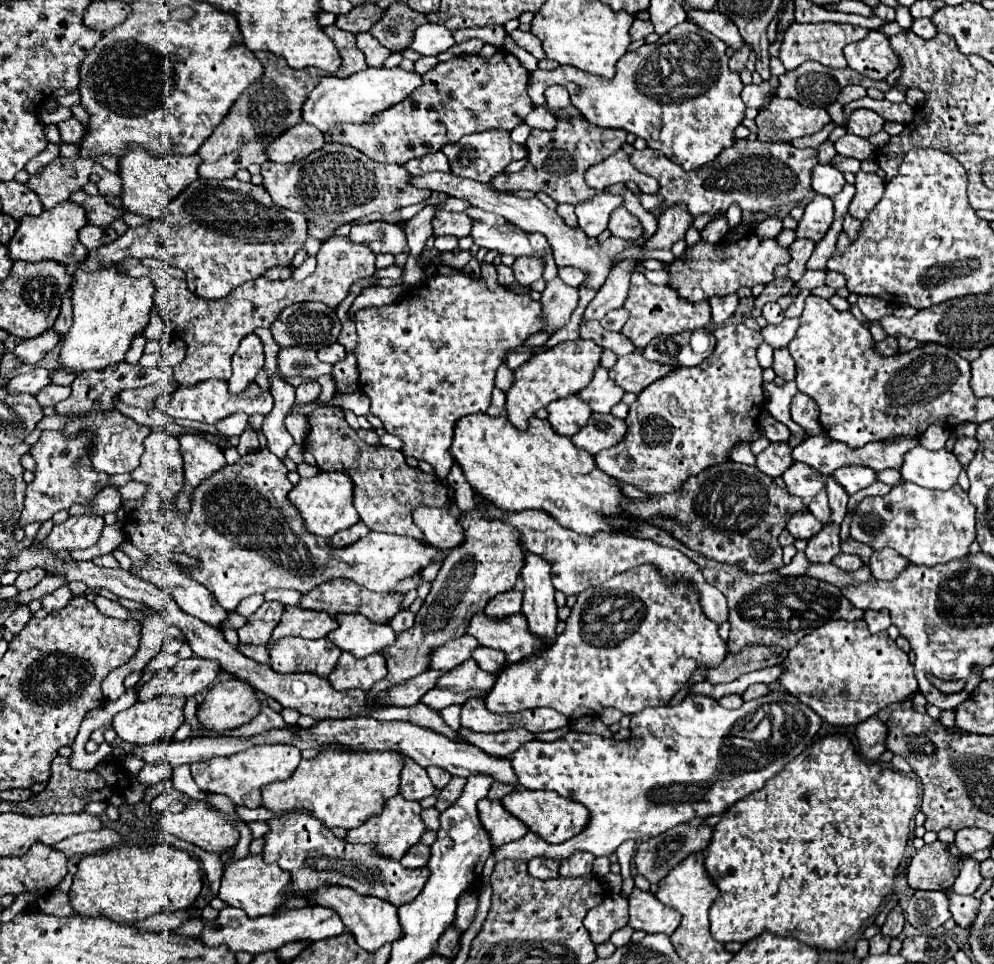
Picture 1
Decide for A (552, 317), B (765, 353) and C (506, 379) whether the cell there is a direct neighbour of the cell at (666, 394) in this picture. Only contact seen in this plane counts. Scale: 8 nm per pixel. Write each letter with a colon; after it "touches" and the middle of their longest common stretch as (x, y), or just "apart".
A: apart
B: touches (756, 355)
C: apart

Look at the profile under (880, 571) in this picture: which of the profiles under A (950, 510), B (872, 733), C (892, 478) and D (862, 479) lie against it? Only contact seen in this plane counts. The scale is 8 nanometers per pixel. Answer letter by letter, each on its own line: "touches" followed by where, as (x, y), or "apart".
A: touches (895, 551)
B: apart
C: apart
D: apart

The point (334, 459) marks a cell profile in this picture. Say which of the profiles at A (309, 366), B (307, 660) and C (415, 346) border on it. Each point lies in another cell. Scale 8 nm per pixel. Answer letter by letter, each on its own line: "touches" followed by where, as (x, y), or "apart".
A: apart
B: apart
C: touches (439, 477)

